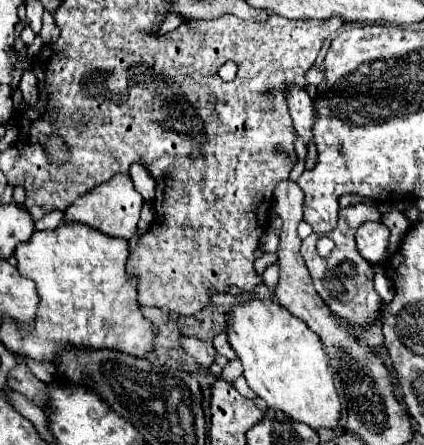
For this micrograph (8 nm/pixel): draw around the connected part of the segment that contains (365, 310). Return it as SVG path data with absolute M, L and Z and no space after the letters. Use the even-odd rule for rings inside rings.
M361 202L361 204L343 208L339 212L339 226L327 234L335 242L335 248L331 250L327 258L319 256L315 250L315 244L319 238L317 234L311 234L309 238L301 242L301 256L307 262L313 282L333 282L333 296L337 296L337 302L333 300L333 312L341 316L345 322L355 322L355 326L369 326L371 322L375 322L375 318L381 316L379 310L383 308L383 302L379 302L379 294L375 294L375 286L373 286L373 278L375 278L373 266L361 258L355 246L357 228L367 220L379 220L379 218L381 218L381 212L371 204Z

